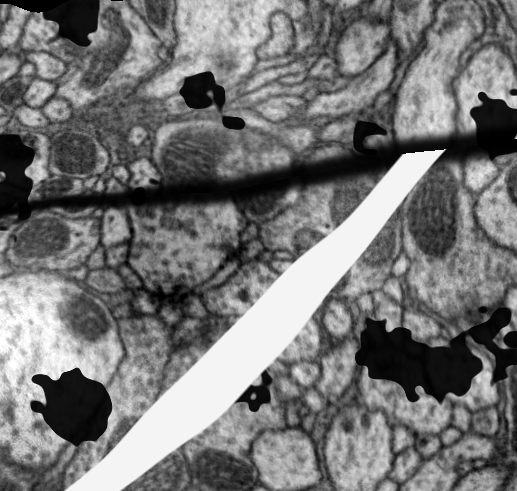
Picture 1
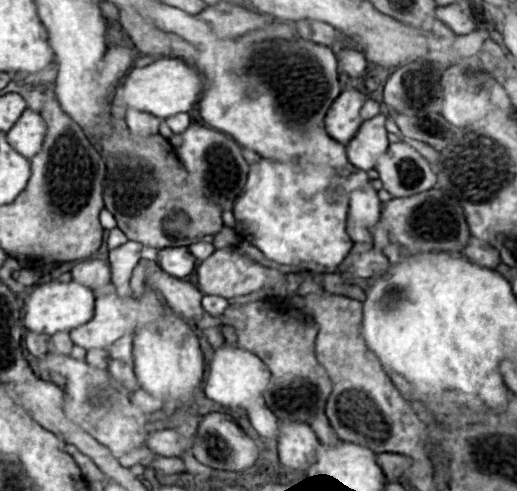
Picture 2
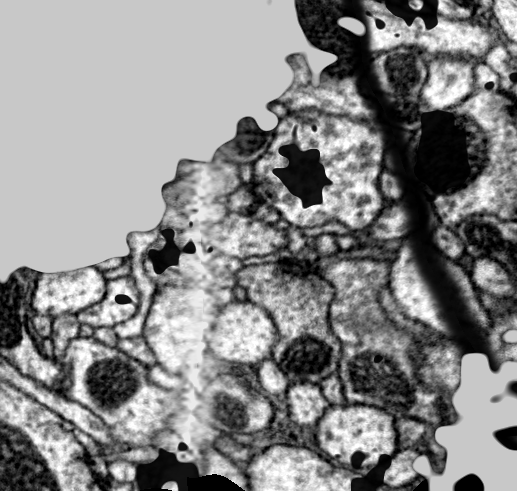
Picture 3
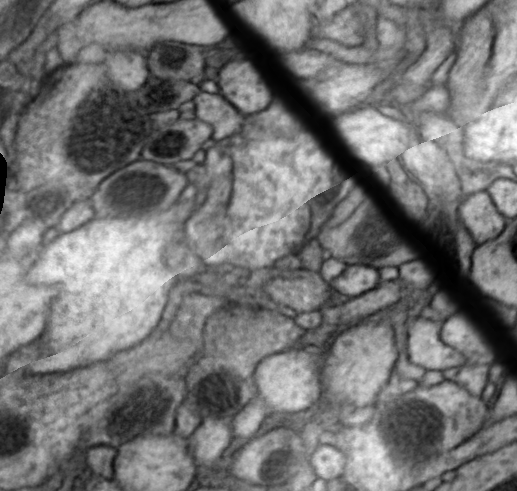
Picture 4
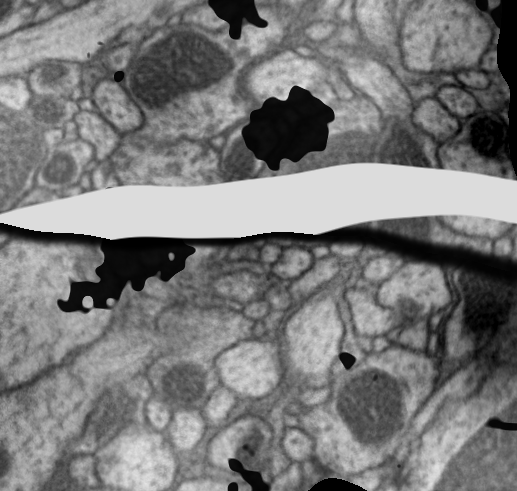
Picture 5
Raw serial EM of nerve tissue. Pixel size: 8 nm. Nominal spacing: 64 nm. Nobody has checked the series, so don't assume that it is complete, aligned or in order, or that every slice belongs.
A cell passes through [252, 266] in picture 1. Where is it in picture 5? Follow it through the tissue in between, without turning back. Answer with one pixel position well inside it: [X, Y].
[244, 287]

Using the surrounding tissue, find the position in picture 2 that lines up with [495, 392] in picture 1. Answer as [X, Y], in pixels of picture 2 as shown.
[24, 318]

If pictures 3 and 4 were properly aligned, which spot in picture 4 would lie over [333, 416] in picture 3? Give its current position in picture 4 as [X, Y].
[177, 454]

